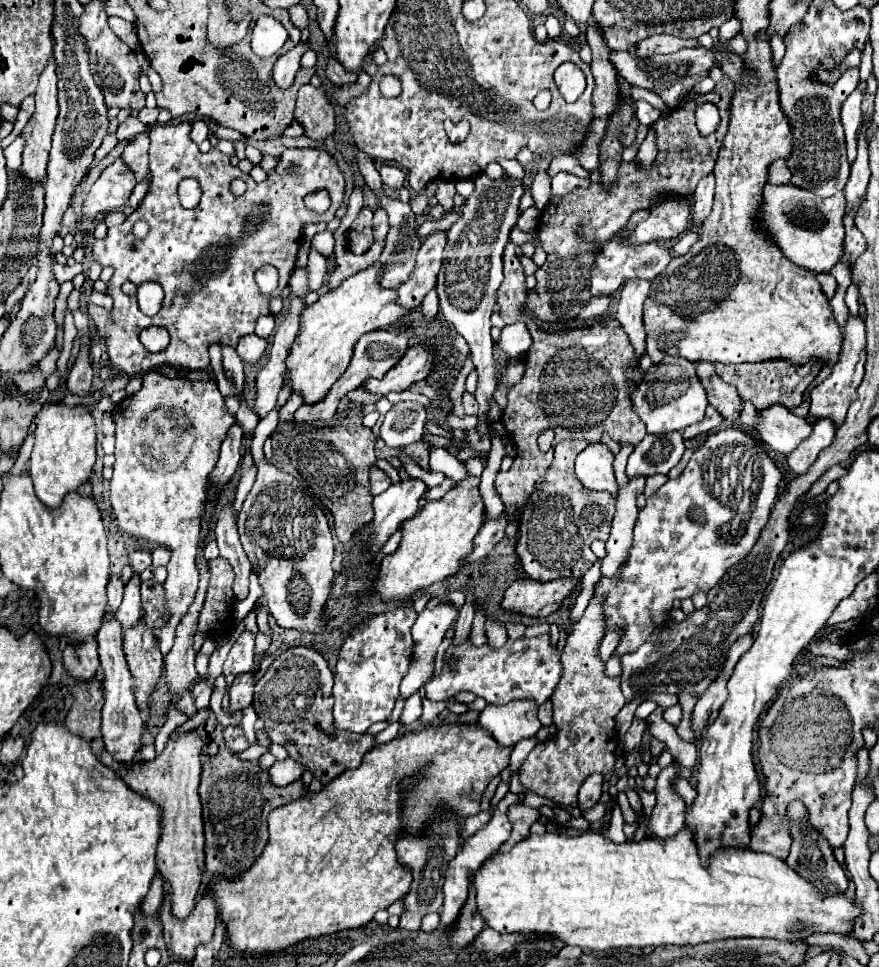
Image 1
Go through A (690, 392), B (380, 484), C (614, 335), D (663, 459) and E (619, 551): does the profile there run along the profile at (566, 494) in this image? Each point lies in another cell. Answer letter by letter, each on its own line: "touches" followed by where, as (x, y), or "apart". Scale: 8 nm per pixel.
A: apart
B: apart
C: touches (538, 485)
D: apart
E: touches (611, 521)

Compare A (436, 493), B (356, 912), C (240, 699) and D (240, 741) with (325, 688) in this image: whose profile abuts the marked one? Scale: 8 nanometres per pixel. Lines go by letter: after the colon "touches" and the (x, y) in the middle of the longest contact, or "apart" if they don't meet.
A: apart
B: touches (350, 768)
C: touches (253, 694)
D: apart

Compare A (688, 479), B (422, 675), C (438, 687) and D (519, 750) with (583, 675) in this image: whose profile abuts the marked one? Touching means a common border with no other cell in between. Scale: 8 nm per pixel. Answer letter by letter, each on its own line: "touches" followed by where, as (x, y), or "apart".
A: touches (602, 610)
B: apart
C: touches (560, 675)
D: touches (527, 756)

